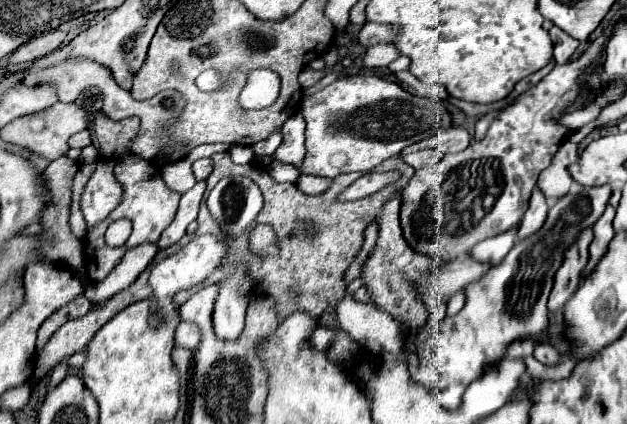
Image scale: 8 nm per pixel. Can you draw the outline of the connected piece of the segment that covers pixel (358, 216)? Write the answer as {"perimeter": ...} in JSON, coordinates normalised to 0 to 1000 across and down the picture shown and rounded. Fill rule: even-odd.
{"perimeter":[[[344,361],[341,370],[341,403],[329,425],[329,448],[324,472],[319,481],[316,502],[316,540],[313,554],[325,554],[325,550],[348,550],[344,545],[344,521],[338,517],[338,507],[332,502],[329,486],[329,467],[338,443],[360,413],[392,413],[399,417],[418,450],[421,460],[421,488],[415,498],[415,526],[431,531],[440,550],[443,564],[443,601],[431,601],[431,606],[418,606],[408,601],[402,592],[396,592],[396,644],[408,667],[408,686],[411,691],[424,691],[440,710],[440,729],[443,729],[443,748],[453,752],[459,748],[459,738],[469,738],[472,729],[494,738],[498,748],[510,748],[517,733],[523,733],[523,724],[530,724],[542,700],[552,696],[552,672],[545,663],[545,649],[552,639],[552,630],[565,616],[568,597],[574,592],[574,578],[581,568],[581,540],[584,531],[603,512],[609,483],[619,474],[619,465],[628,450],[638,450],[654,417],[660,413],[660,399],[654,389],[648,389],[638,370],[625,370],[617,375],[600,394],[600,403],[638,403],[638,422],[616,436],[612,446],[571,469],[571,474],[558,474],[558,479],[533,479],[533,465],[552,446],[558,432],[565,432],[571,417],[577,417],[577,408],[549,408],[542,417],[530,422],[530,436],[510,455],[510,460],[485,460],[469,432],[440,432],[427,403],[415,389],[370,389],[367,366],[364,361]],[[478,521],[494,521],[501,531],[504,550],[504,568],[491,568],[488,554],[463,554],[466,540],[472,531],[478,531]]]}

